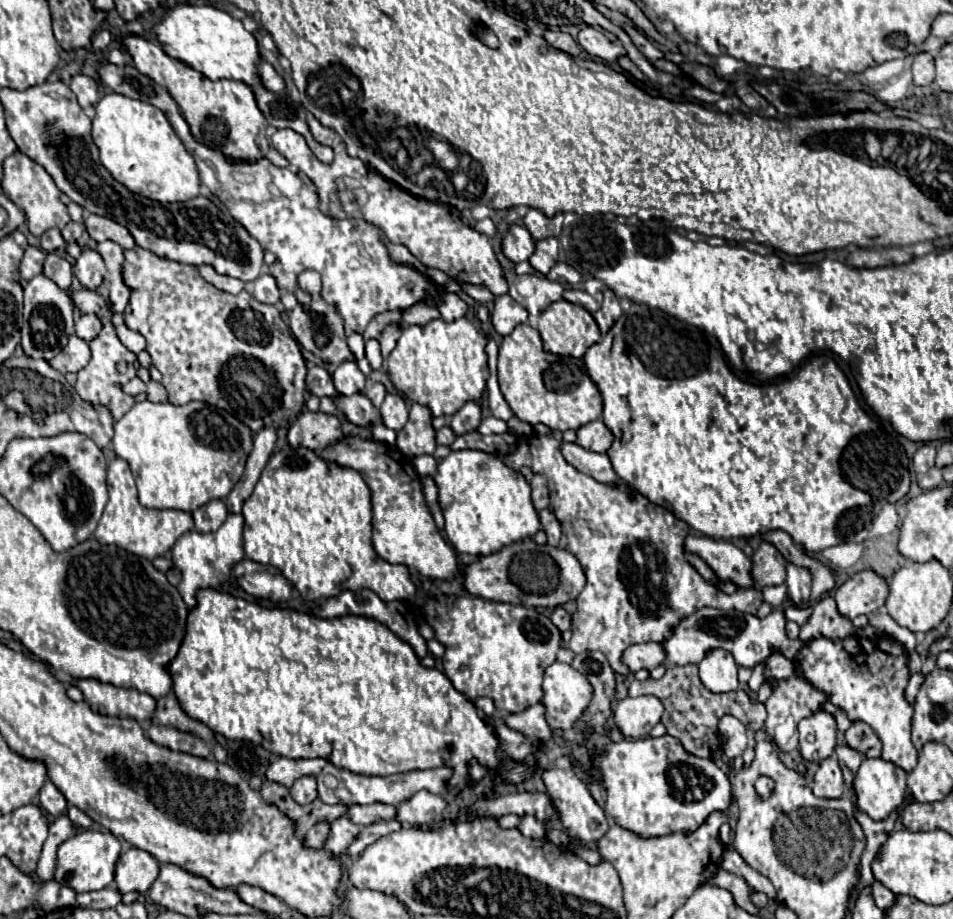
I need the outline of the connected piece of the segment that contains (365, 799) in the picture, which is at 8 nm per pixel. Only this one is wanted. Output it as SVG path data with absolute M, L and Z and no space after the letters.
M328 763L324 769L322 769L322 775L318 777L320 781L320 797L326 799L326 803L332 803L336 801L336 797L332 799L330 791L324 789L322 785L322 777L326 773L332 773L338 781L340 781L340 787L346 787L352 795L352 803L358 803L358 805L366 805L366 803L388 803L388 805L400 805L404 803L404 799L410 799L414 793L422 791L422 789L428 789L430 793L436 793L436 795L446 795L446 787L444 783L450 779L452 771L446 769L446 767L438 767L438 769L428 769L428 771L408 771L408 773L398 773L398 775L390 775L390 777L366 777L366 775L356 775L356 773L350 773L350 771L344 771L344 769L336 769L332 763Z

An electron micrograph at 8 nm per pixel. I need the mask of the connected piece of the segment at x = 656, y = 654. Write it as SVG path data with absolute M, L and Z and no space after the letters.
M642 643L624 651L624 663L632 673L636 673L640 669L652 671L658 665L666 665L668 659L664 659L664 647L660 647L660 643Z

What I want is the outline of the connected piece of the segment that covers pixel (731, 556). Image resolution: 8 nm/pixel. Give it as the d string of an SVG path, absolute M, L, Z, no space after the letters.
M688 535L684 547L702 557L714 569L720 581L732 581L740 589L756 587L752 571L748 571L748 567L752 567L752 559L732 541L716 541L706 535Z

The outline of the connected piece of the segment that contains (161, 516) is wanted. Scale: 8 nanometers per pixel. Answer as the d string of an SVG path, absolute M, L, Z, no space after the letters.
M120 457L112 459L108 465L108 503L104 509L104 515L96 527L94 537L100 543L106 545L118 545L134 555L154 559L172 549L172 545L190 529L194 529L192 515L186 511L156 511L156 509L146 509L140 505L138 495L136 495L136 485L132 471L128 463Z

